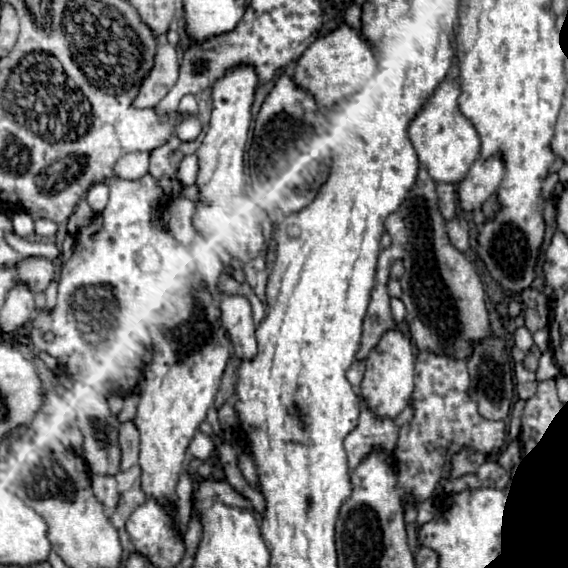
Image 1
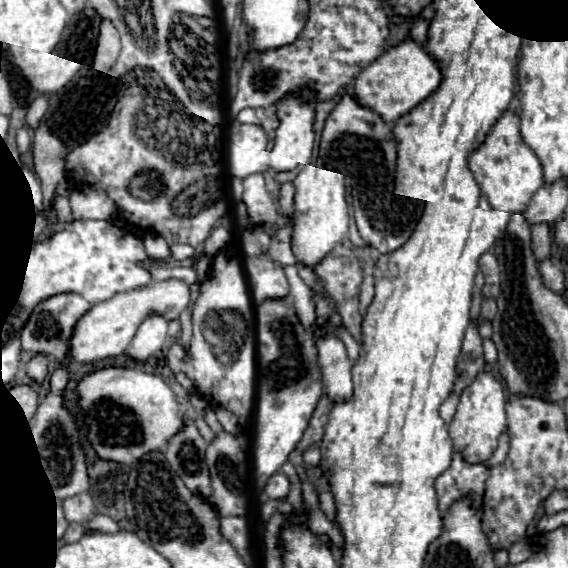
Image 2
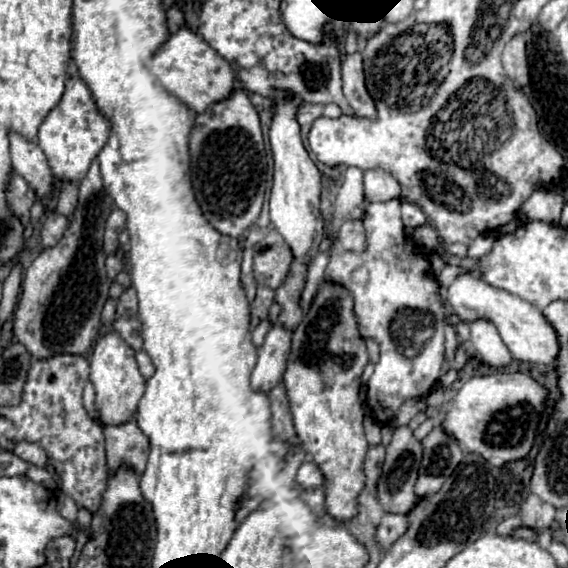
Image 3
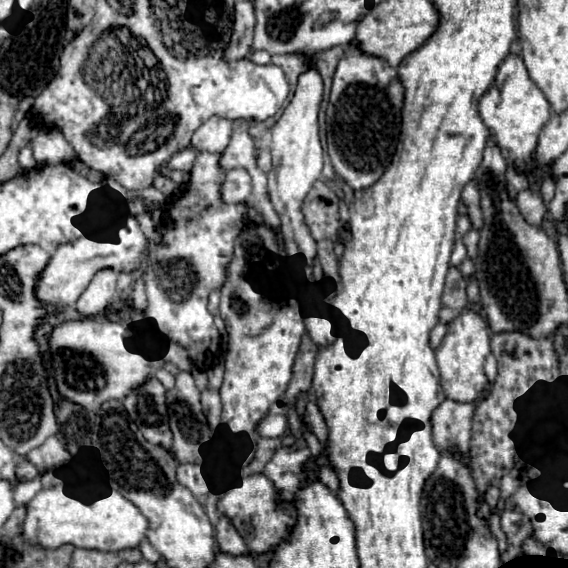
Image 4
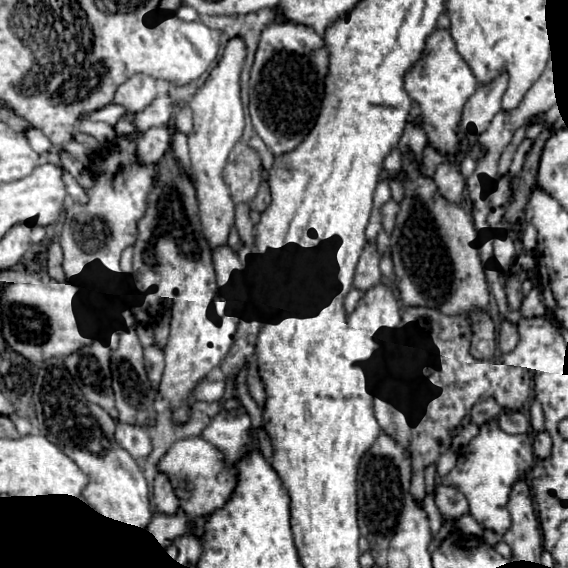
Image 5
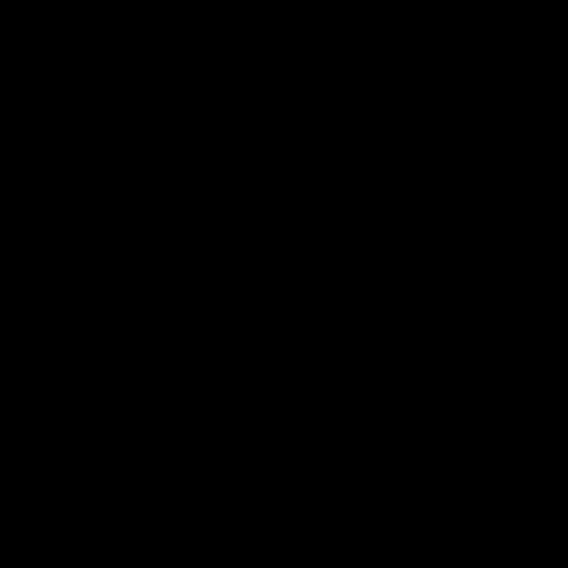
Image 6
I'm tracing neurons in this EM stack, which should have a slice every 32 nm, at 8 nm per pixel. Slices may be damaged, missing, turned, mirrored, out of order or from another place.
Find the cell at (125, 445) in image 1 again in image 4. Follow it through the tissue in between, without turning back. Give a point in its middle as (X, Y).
(212, 403)

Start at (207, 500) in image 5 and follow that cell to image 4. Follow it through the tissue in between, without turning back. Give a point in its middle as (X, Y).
(263, 521)

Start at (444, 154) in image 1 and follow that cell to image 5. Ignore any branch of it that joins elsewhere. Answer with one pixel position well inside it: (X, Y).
(441, 83)

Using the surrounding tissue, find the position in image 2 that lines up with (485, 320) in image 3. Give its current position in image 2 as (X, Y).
(152, 320)

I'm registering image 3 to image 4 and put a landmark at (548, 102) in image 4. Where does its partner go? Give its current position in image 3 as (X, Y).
(38, 126)

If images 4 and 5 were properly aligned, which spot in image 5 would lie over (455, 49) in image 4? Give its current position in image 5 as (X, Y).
(383, 19)

